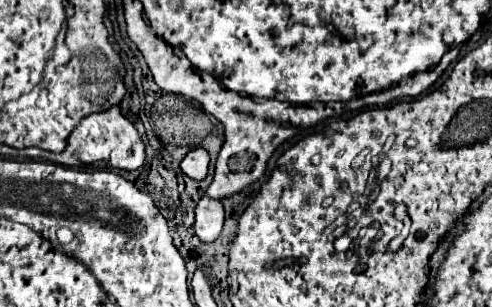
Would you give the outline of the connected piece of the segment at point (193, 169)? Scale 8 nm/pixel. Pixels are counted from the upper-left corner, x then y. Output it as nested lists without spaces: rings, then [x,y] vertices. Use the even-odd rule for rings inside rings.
[[[203,148],[189,150],[181,160],[181,170],[193,180],[203,180],[207,176],[207,166],[209,166],[209,152]]]

